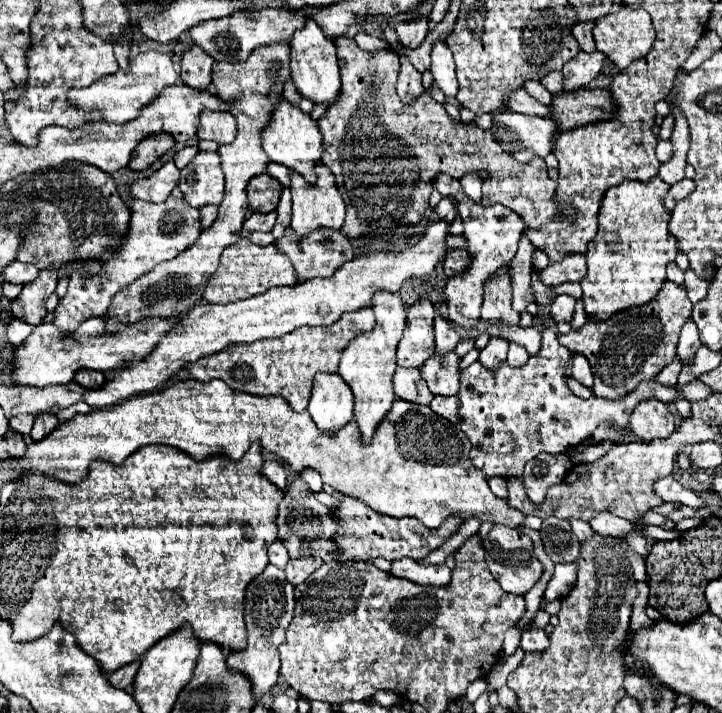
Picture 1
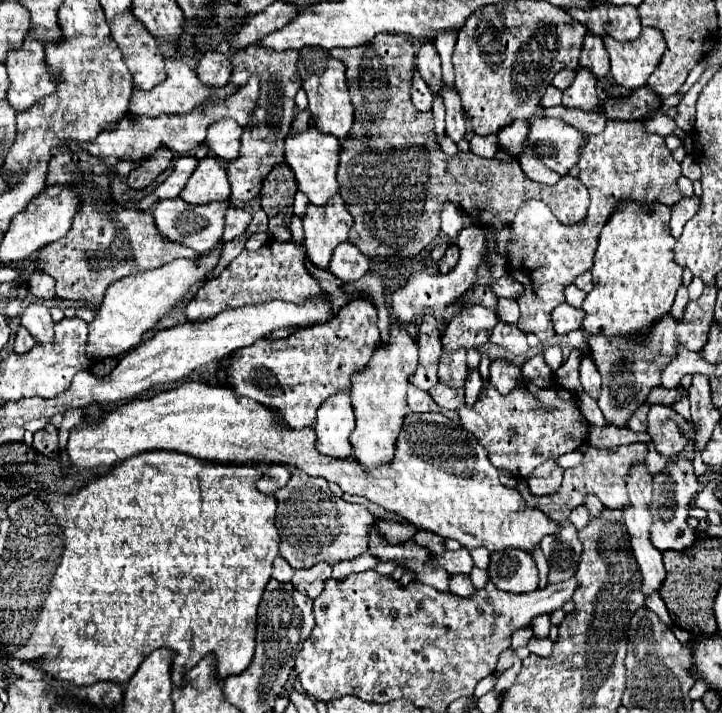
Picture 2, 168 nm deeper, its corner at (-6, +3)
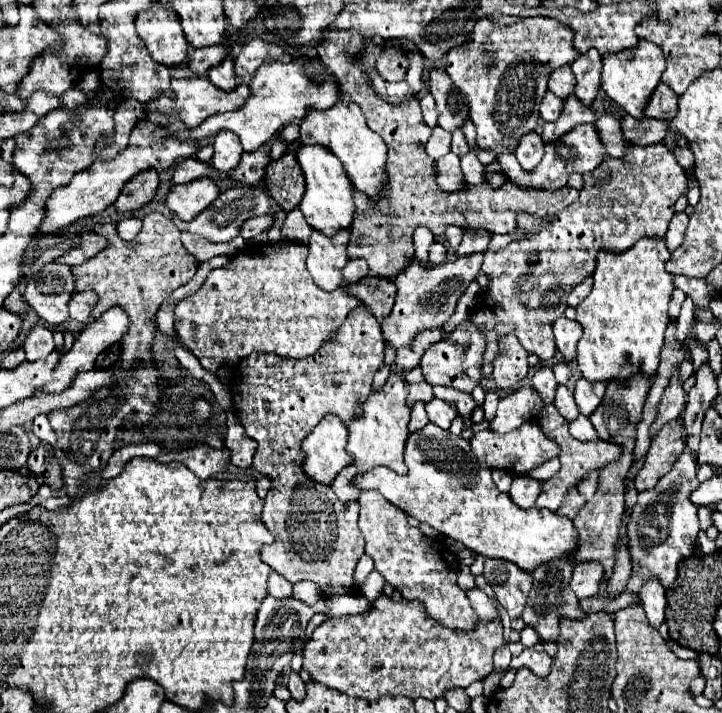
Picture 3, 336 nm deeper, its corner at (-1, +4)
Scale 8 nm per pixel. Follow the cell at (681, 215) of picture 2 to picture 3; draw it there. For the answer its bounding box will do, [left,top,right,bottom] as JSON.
[665,214,687,252]

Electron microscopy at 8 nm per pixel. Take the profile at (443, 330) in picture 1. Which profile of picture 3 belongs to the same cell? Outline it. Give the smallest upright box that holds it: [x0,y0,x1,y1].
[433,386,475,442]

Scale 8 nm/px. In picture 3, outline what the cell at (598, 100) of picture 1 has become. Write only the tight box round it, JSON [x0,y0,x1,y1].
[645,84,679,120]

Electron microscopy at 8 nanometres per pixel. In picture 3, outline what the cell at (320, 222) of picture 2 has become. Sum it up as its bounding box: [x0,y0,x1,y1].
[307,230,349,292]

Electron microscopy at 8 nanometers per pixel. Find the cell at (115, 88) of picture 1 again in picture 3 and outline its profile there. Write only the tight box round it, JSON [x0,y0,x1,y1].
[145,78,251,128]

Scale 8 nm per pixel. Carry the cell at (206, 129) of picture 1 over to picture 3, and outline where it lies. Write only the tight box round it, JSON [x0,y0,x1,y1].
[211,130,243,172]

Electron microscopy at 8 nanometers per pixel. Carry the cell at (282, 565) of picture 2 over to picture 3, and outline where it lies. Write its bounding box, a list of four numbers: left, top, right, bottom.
[269,572,293,596]

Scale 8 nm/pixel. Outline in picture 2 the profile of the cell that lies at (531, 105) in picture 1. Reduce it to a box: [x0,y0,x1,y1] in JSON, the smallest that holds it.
[542,105,606,133]

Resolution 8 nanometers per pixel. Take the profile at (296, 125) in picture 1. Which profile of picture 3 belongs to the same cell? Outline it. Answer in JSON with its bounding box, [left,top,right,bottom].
[297,146,355,236]

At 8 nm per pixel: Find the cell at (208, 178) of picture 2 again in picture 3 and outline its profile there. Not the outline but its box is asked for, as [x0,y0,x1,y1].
[165,178,219,222]

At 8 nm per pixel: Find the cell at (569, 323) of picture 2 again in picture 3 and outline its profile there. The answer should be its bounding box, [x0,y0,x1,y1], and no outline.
[553,316,581,362]

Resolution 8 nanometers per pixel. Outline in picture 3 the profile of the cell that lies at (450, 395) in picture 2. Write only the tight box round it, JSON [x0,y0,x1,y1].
[425,398,457,430]

